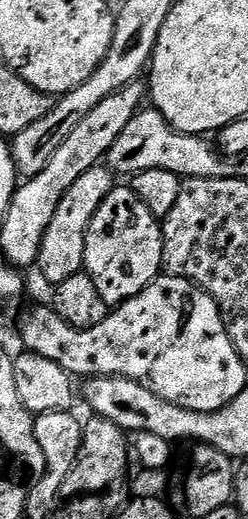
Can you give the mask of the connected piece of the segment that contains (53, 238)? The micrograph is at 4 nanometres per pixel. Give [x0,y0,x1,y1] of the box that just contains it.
[37,164,116,287]

